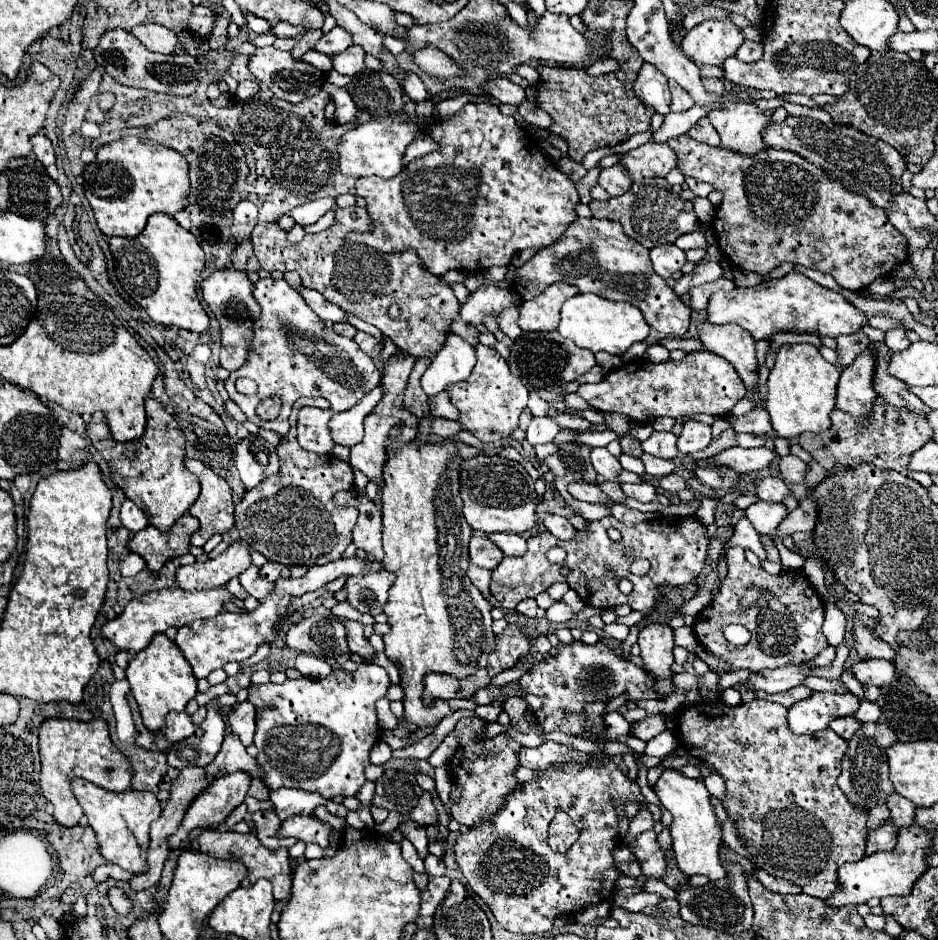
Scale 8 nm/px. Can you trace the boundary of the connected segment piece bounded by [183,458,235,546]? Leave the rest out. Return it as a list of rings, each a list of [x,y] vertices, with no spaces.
[[[183,460],[185,466],[199,478],[201,494],[189,508],[191,516],[199,520],[199,530],[191,536],[193,546],[203,546],[213,534],[225,534],[233,526],[233,500],[229,484],[207,468],[201,460]]]

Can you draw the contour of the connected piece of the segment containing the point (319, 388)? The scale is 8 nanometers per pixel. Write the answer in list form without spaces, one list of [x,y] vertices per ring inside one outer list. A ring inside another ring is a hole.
[[[261,278],[253,284],[253,296],[261,306],[261,316],[253,322],[253,340],[249,346],[249,358],[241,370],[235,370],[225,380],[225,390],[229,398],[243,410],[249,422],[257,424],[259,428],[275,430],[281,436],[289,432],[289,412],[301,396],[313,398],[323,396],[331,402],[329,410],[309,408],[299,412],[299,446],[307,452],[315,454],[329,454],[335,446],[327,428],[327,422],[333,414],[353,408],[367,392],[371,392],[381,382],[381,372],[375,368],[373,360],[361,352],[361,348],[351,338],[339,336],[333,328],[325,326],[325,322],[305,304],[297,290],[293,290],[285,280]],[[247,376],[259,384],[259,390],[253,396],[239,394],[235,390],[235,380]],[[279,394],[283,398],[283,408],[273,422],[265,422],[257,418],[255,406],[265,398]]]

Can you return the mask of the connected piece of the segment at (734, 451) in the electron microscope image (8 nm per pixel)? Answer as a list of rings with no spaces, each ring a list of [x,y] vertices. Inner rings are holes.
[[[729,448],[723,450],[721,454],[717,454],[711,462],[715,466],[729,466],[739,474],[753,474],[753,472],[761,472],[765,468],[769,468],[777,458],[777,452],[771,448],[753,448],[753,450],[745,450],[745,448]]]

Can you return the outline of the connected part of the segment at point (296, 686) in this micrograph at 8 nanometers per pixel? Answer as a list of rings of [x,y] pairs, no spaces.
[[[363,662],[359,664],[359,668],[355,670],[355,676],[349,676],[345,670],[335,670],[331,676],[323,678],[323,680],[313,680],[313,678],[299,678],[299,680],[285,680],[283,684],[261,684],[261,686],[251,686],[249,690],[249,702],[257,708],[257,732],[255,732],[255,740],[253,744],[257,746],[259,750],[259,756],[257,756],[257,762],[259,766],[265,770],[265,786],[269,790],[279,790],[281,786],[287,786],[287,788],[303,788],[303,790],[317,790],[321,796],[325,798],[333,798],[337,794],[341,796],[355,796],[355,792],[365,784],[365,774],[363,770],[369,766],[369,750],[371,746],[379,740],[379,724],[377,724],[377,710],[375,710],[375,702],[379,698],[385,696],[389,688],[389,676],[383,668],[371,664],[371,662]]]

